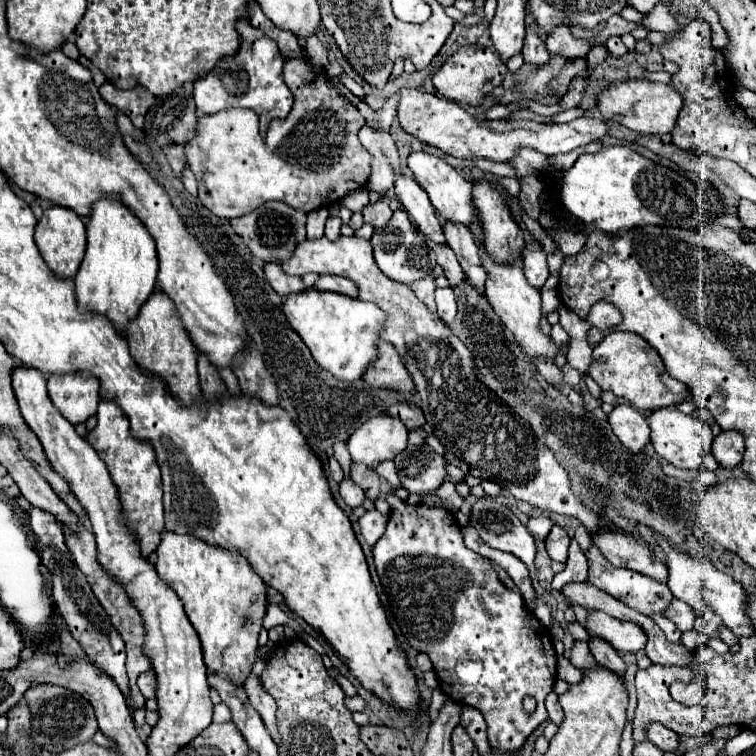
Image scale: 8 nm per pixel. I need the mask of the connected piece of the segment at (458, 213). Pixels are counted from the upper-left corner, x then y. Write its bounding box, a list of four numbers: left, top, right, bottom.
[408,153,472,225]

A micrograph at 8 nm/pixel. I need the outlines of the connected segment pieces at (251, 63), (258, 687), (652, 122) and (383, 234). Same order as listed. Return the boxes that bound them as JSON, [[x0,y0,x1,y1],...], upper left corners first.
[[192,19,294,137],[244,675,282,743],[596,79,682,135],[372,211,436,283]]

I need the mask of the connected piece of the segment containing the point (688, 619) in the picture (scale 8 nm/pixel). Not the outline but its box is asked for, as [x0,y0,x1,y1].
[662,599,694,631]

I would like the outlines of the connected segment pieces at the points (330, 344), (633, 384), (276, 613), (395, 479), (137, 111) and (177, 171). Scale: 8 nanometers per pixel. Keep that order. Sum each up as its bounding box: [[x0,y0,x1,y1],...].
[[282,287,386,381],[588,331,688,411],[264,605,302,634],[375,461,401,489],[100,81,154,129],[162,145,186,177]]

